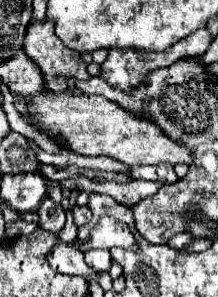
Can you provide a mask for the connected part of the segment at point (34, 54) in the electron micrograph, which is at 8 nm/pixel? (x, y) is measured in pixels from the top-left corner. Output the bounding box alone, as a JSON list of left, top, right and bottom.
[23,21,89,93]

